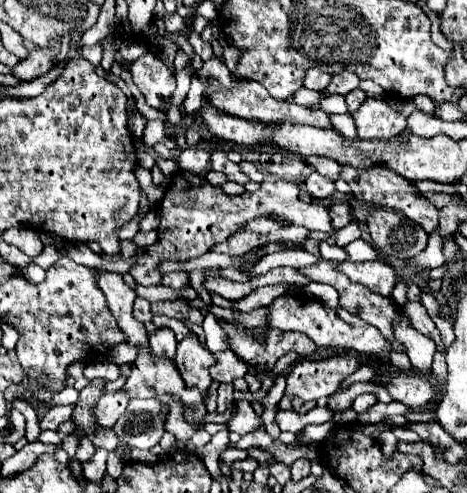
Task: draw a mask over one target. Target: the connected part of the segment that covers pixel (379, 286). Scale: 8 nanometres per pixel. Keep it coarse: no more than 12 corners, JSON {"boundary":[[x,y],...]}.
{"boundary":[[340,262],[338,268],[376,294],[390,296],[396,276],[390,264]]}

